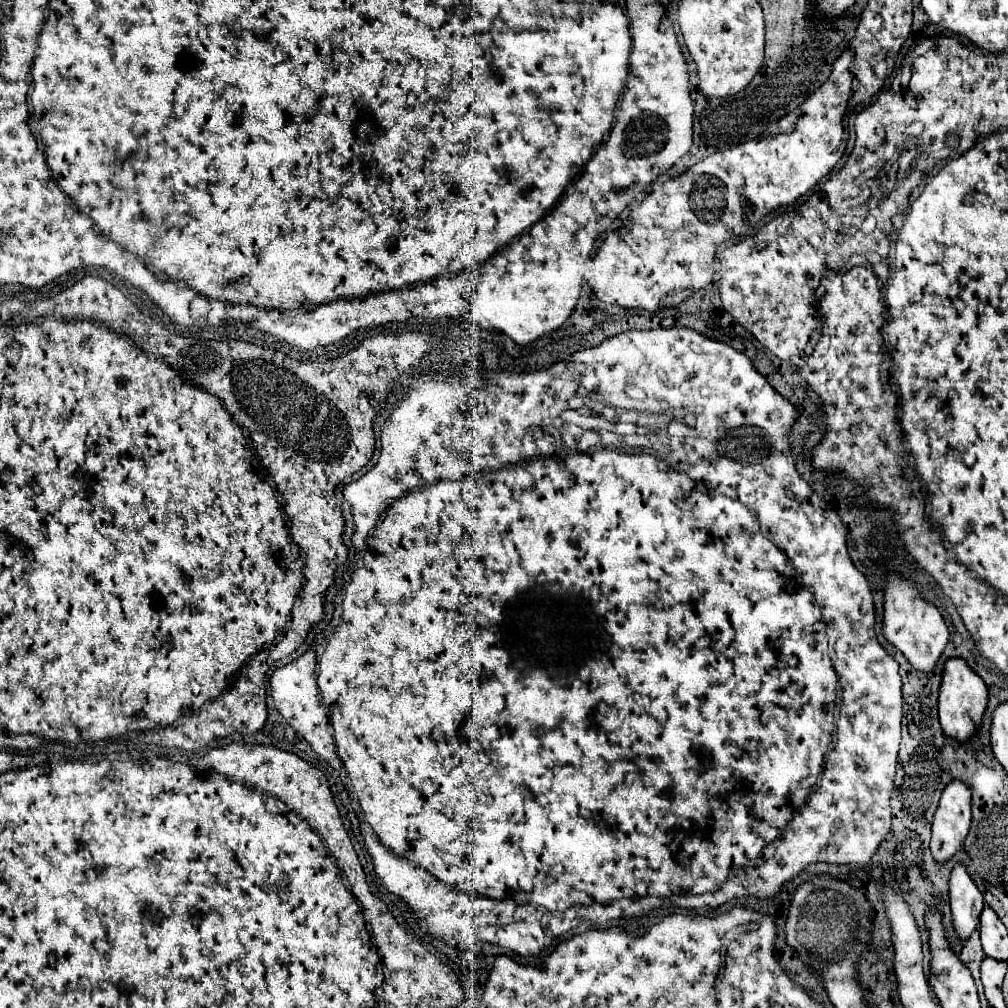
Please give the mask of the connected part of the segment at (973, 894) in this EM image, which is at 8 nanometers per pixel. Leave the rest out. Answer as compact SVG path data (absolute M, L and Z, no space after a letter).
M956 865L950 873L950 907L954 917L956 933L966 939L980 923L980 913L984 909L982 893L972 881L964 865Z

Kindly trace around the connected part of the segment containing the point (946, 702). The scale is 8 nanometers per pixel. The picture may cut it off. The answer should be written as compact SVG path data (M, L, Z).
M958 657L948 659L942 669L942 685L938 697L938 715L944 733L958 741L968 741L968 737L974 737L978 733L986 703L988 703L988 689L982 677L976 671L972 671L964 659Z

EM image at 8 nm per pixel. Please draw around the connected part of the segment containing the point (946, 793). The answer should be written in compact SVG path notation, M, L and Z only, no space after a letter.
M952 781L942 791L938 809L932 821L932 841L930 851L936 861L948 861L956 851L960 851L962 841L968 835L972 819L972 791L962 781Z

